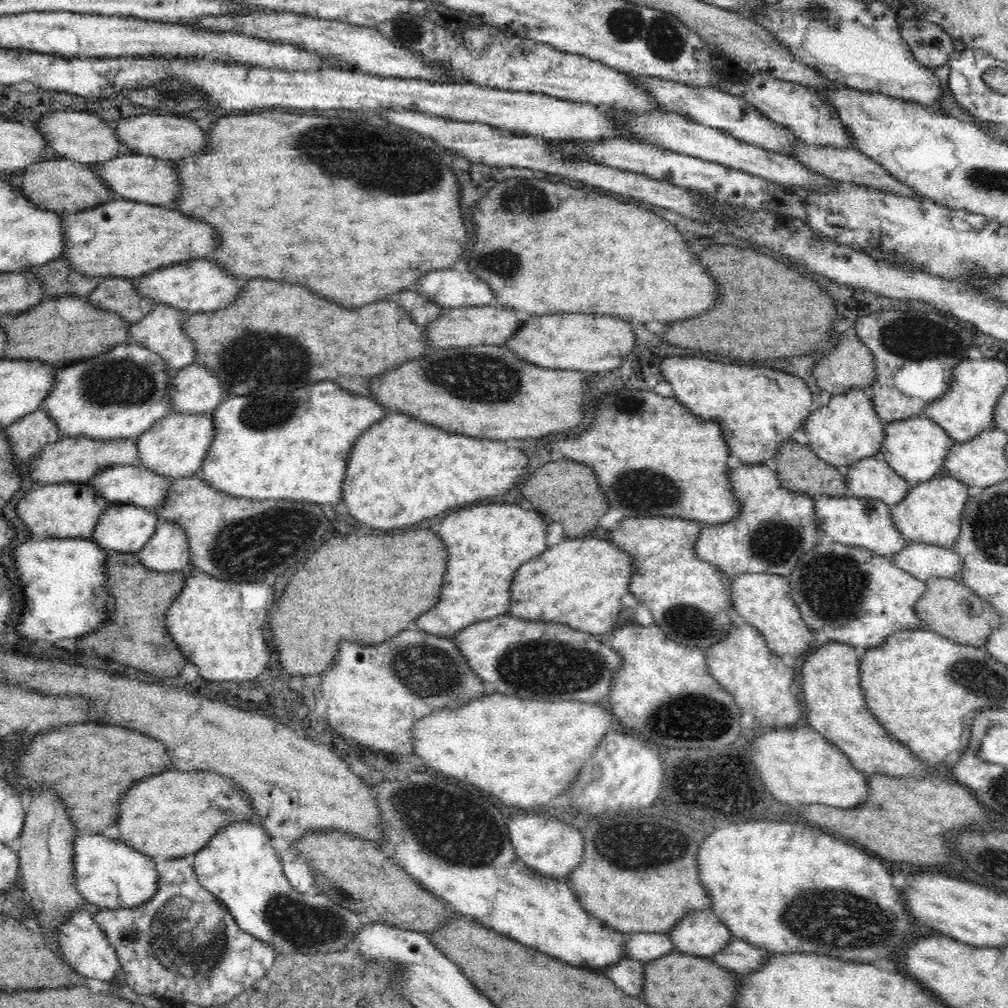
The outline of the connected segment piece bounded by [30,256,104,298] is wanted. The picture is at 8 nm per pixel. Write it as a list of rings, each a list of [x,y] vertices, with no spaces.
[[[66,256],[48,261],[43,266],[33,267],[30,271],[42,278],[46,295],[51,298],[72,294],[89,296],[104,280],[100,276],[86,276],[76,271]]]

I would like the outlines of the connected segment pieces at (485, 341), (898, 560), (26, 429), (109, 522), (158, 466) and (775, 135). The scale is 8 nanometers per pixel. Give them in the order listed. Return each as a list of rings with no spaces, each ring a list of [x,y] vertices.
[[[500,304],[445,309],[440,320],[427,325],[427,334],[436,348],[464,348],[480,345],[504,345],[524,326],[526,315]]]
[[[907,543],[893,559],[898,568],[924,582],[933,578],[961,577],[964,566],[964,559],[954,548],[931,544]]]
[[[45,408],[31,412],[5,428],[15,456],[15,463],[24,470],[30,458],[36,458],[47,444],[64,437]]]
[[[110,504],[92,538],[107,552],[139,553],[156,532],[159,517],[146,507]]]
[[[172,409],[138,439],[139,464],[166,478],[190,477],[201,468],[214,437],[213,413],[190,414]]]
[[[633,75],[633,78],[635,82],[641,82],[666,111],[677,112],[698,124],[720,129],[740,142],[797,158],[795,152],[802,141],[793,136],[787,126],[770,120],[743,96],[734,96],[720,89],[692,87],[652,76]]]

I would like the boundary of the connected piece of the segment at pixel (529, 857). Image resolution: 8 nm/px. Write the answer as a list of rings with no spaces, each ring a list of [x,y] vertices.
[[[516,814],[508,818],[506,827],[508,827],[508,836],[514,852],[522,862],[541,874],[563,880],[572,868],[576,868],[576,864],[582,862],[582,854],[584,854],[581,831],[568,824],[569,822],[556,820],[550,816]]]

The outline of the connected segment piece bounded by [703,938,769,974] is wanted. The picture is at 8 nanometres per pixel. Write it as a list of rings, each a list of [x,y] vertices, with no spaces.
[[[728,940],[721,948],[712,954],[712,956],[704,956],[710,961],[720,965],[720,967],[728,969],[736,974],[746,974],[752,972],[754,968],[758,968],[764,958],[768,956],[769,951],[750,945],[750,943],[740,940]]]

